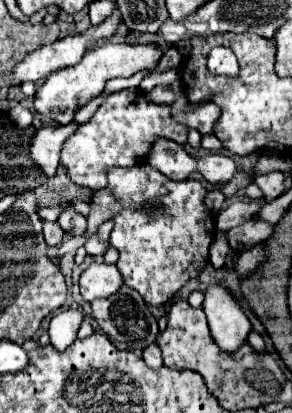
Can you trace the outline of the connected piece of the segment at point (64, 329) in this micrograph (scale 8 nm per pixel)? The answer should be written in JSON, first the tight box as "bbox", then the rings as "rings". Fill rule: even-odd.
{"bbox":[48,309,82,351],"rings":[[[66,309],[66,311],[54,313],[54,317],[50,321],[50,329],[48,329],[52,347],[56,351],[68,349],[76,341],[80,323],[82,323],[82,313],[76,309]]]}

